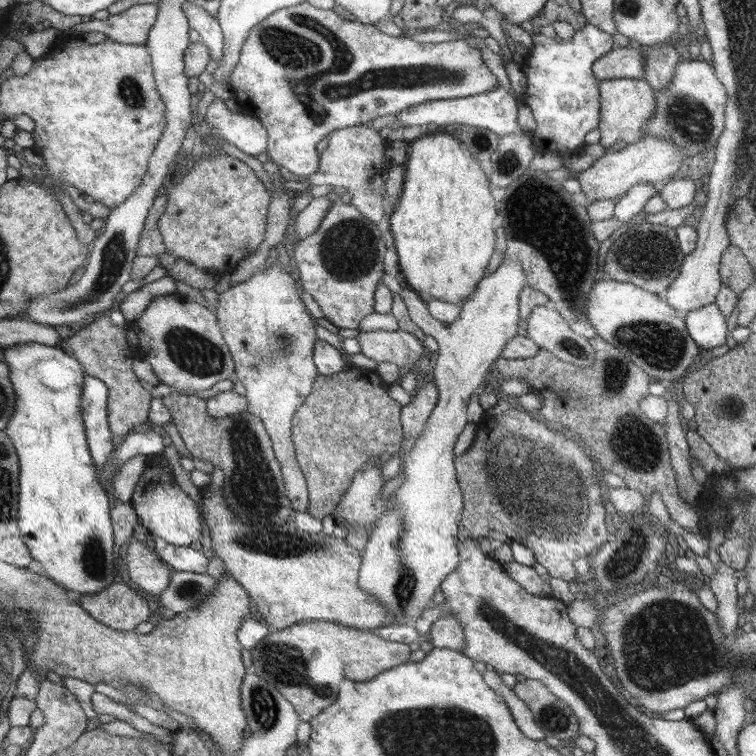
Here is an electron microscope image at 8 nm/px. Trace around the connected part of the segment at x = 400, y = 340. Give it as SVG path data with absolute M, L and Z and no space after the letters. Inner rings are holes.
M397 329L395 332L371 330L359 332L355 337L360 353L377 364L395 364L401 374L423 358L423 346L412 333Z

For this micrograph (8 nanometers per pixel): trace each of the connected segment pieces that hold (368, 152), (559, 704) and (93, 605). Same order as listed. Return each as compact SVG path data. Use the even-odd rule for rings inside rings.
M353 125L330 132L326 136L327 146L320 154L319 168L307 177L311 186L341 186L351 196L350 203L365 217L375 224L383 218L383 192L374 191L371 187L372 178L387 170L387 166L379 166L385 160L385 140L377 134L372 127L366 125Z
M535 679L516 682L512 691L531 711L535 724L544 736L554 736L562 743L570 743L579 734L579 721L569 705L553 696L549 689Z
M118 580L93 595L74 596L75 601L100 624L119 631L133 631L137 624L147 622L147 604Z

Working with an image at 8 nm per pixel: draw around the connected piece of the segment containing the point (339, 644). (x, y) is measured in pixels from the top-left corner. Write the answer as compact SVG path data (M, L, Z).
M313 620L305 624L295 624L285 630L276 630L267 633L253 648L249 649L252 665L250 670L267 684L275 687L279 694L294 708L302 722L309 722L327 708L334 701L339 692L340 680L347 679L365 682L375 678L380 672L401 664L401 643L383 640L375 632L361 631L360 629L343 628L343 626Z

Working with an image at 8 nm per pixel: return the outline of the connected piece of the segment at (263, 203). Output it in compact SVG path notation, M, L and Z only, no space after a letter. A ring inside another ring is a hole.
M221 153L207 157L196 156L193 162L191 169L187 169L165 188L168 204L156 225L164 241L164 252L179 260L186 260L199 270L215 270L222 274L253 254L265 238L269 194L253 170L235 157Z

